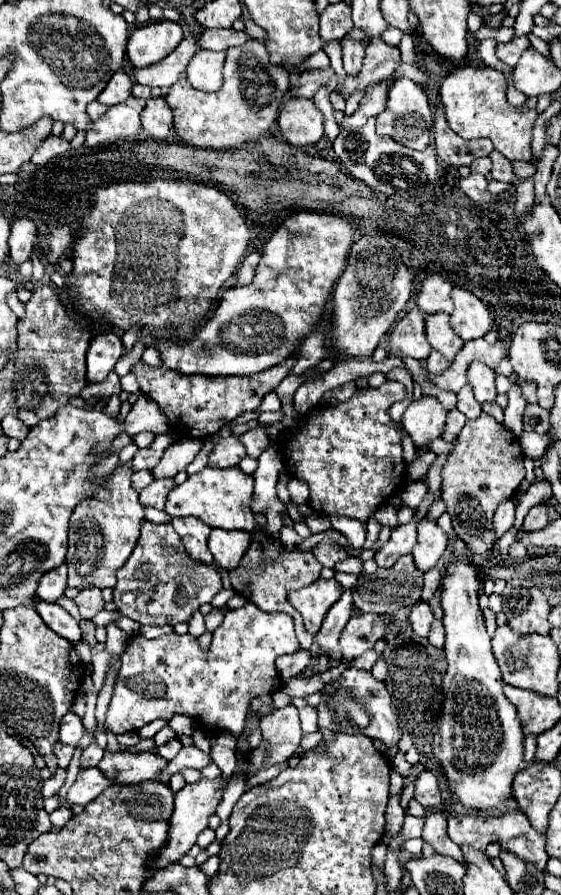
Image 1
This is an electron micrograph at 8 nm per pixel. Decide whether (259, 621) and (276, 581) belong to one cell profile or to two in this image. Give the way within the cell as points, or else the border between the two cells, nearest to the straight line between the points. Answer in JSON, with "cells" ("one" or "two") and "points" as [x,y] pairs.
{"cells":"two","points":[[248,601],[253,602],[253,604],[256,604],[265,612],[284,612],[289,614],[294,622],[294,629],[300,649]]}

